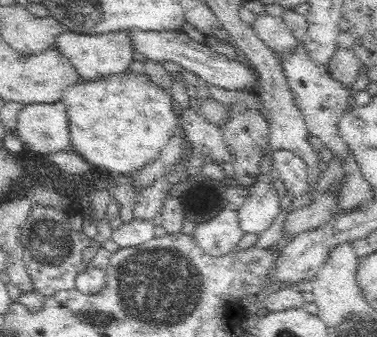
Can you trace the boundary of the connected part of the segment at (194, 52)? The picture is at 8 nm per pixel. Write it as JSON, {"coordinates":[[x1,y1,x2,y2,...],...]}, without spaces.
{"coordinates":[[132,29,130,33,130,44,133,51,144,55,147,59,161,62,172,61,181,65,187,71,195,73,209,85,218,85,224,89,249,89,256,88,257,76,252,66,247,62,240,64,236,60,215,52,205,43,199,43,180,32,144,32]]}

